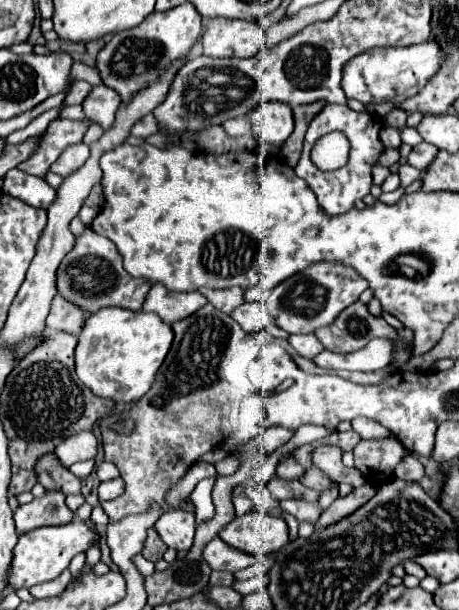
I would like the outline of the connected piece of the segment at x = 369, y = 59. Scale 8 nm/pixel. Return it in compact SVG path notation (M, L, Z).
M435 41L409 47L371 49L369 53L359 53L357 57L353 57L353 61L345 63L343 91L349 99L357 99L365 105L381 101L401 103L403 99L417 95L425 87L425 83L439 71L441 63L443 63L443 53Z

